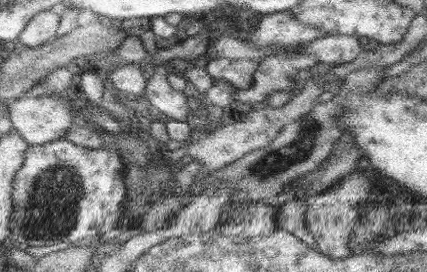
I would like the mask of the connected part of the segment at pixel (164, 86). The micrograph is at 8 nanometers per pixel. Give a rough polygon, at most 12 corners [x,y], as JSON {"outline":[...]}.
{"outline":[[156,66],[145,106],[176,121],[193,113],[184,93],[171,87],[169,66]]}

